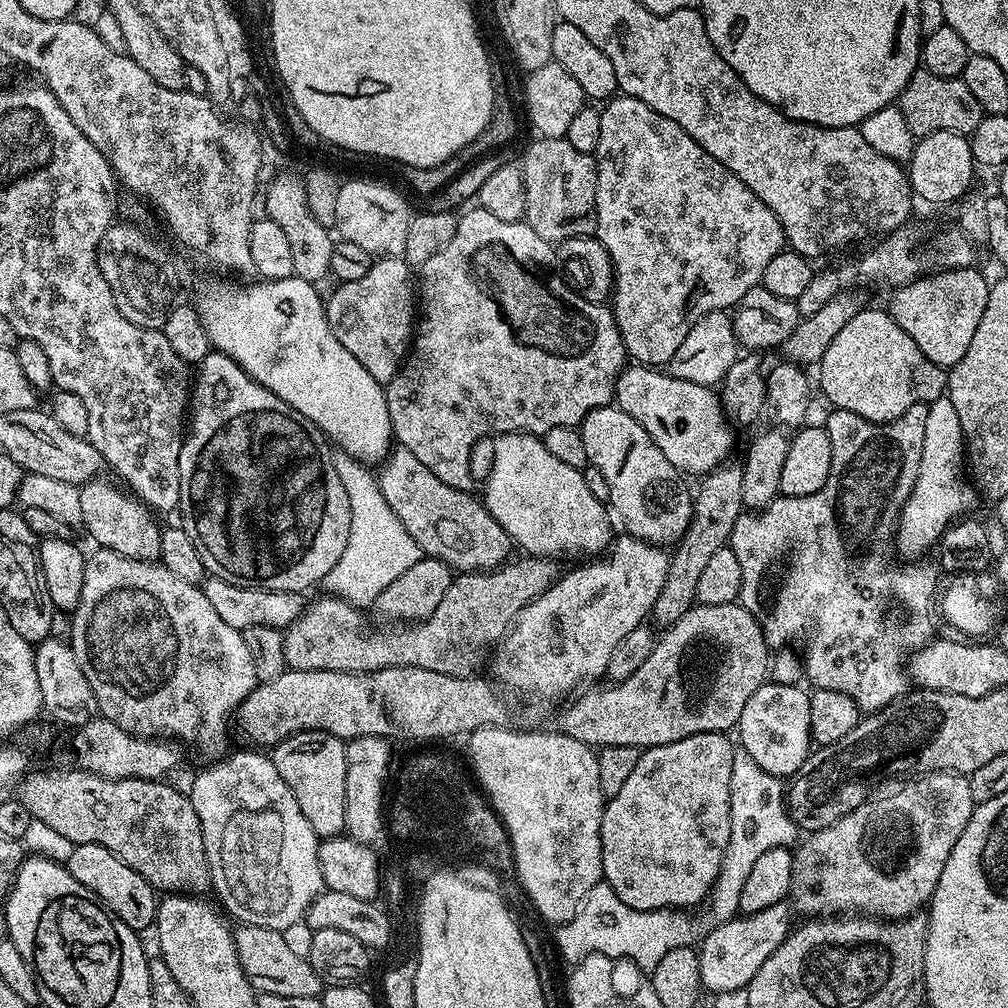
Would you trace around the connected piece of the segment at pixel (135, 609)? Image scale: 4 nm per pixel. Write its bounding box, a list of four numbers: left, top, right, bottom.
[70,547,258,758]

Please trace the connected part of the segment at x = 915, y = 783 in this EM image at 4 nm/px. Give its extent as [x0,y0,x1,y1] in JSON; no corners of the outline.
[790,772,972,920]

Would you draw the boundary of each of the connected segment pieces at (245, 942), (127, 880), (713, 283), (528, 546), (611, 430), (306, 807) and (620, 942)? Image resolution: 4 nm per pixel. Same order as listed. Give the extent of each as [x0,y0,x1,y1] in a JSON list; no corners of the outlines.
[[234,924,326,998],[66,844,158,934],[594,94,785,366],[482,432,614,558],[578,406,694,546],[270,732,346,838],[555,882,702,974]]

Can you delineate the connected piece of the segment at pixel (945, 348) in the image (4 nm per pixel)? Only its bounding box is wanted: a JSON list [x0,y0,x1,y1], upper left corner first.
[890,266,990,370]

